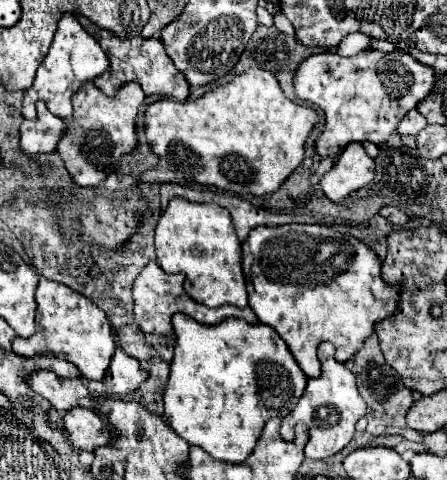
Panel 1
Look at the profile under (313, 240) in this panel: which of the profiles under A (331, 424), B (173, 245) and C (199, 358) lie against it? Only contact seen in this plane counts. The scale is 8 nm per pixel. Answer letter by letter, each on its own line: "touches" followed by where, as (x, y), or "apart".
A: touches (319, 360)
B: touches (243, 274)
C: touches (285, 345)

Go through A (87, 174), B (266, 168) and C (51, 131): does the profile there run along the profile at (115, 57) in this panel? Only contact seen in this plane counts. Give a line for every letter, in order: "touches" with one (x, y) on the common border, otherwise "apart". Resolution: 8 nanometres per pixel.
A: touches (117, 90)
B: touches (175, 98)
C: apart

